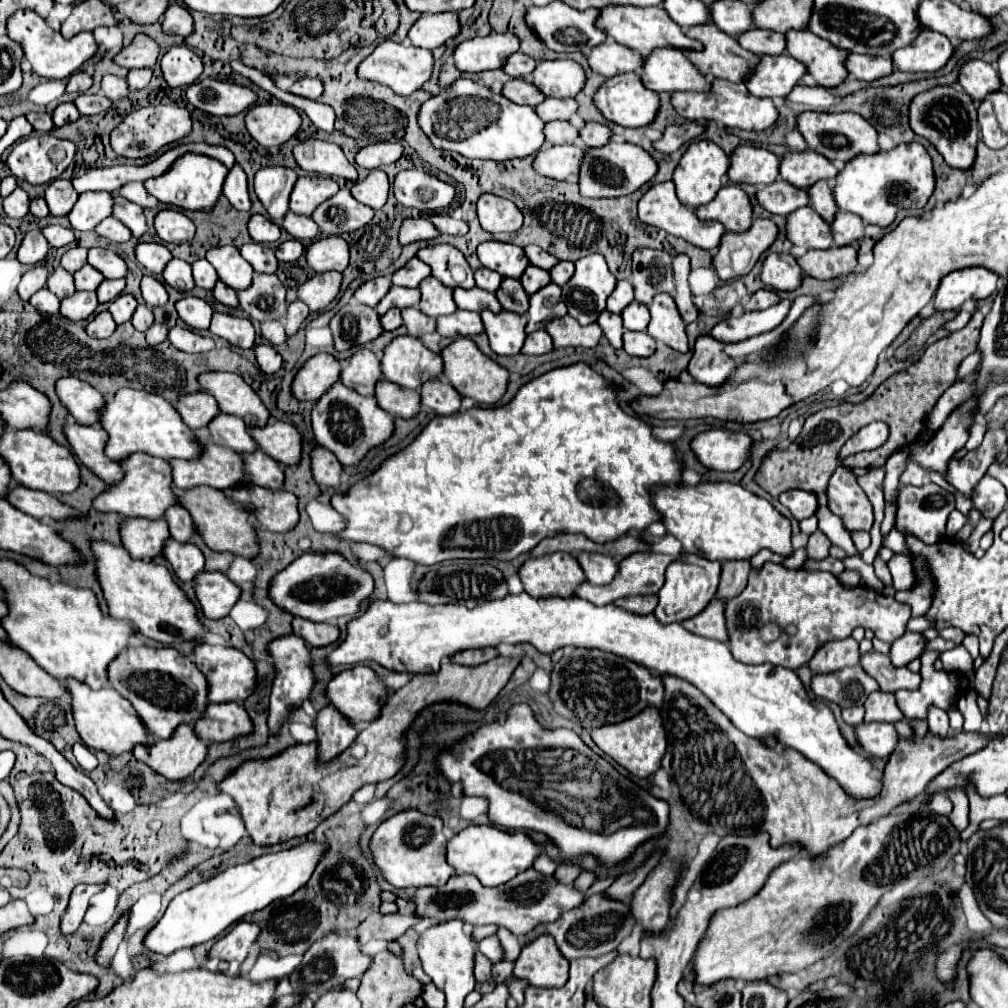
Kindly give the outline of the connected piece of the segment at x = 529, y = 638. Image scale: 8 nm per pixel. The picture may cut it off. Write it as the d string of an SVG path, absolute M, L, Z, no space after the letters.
M526 592L518 596L508 594L470 610L458 604L432 606L426 602L394 604L376 600L370 602L364 614L348 624L346 640L328 656L328 660L332 666L378 662L396 672L436 674L440 662L456 652L522 642L532 644L544 654L552 654L566 646L612 652L660 676L678 676L710 698L738 730L760 740L774 736L784 748L792 748L820 766L850 798L866 800L878 796L882 790L882 780L872 774L872 760L850 748L832 710L808 696L794 670L778 668L774 664L742 664L730 654L724 642L696 636L682 628L682 624L662 626L652 614L634 616L632 612L612 608L612 604L596 606L582 598L532 598Z

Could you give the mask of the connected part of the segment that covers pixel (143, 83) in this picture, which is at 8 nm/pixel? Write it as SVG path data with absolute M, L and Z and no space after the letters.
M140 68L140 70L130 70L130 74L126 76L130 90L142 90L148 86L152 78L152 68Z

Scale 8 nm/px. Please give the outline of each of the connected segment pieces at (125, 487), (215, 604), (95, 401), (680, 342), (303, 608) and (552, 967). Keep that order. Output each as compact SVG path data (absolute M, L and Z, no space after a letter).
M138 454L138 456L130 456L130 460L120 462L124 468L124 480L120 484L114 484L112 490L102 492L96 500L94 500L94 508L100 512L118 512L120 516L130 516L130 518L148 518L148 520L158 520L164 518L164 512L174 506L180 504L178 496L172 492L172 470L170 470L170 462L166 460L158 460L154 456L148 454Z
M202 572L196 578L196 596L206 618L224 618L238 602L242 590L222 572Z
M68 376L58 380L56 392L78 424L84 426L100 424L100 412L106 402L98 390L90 388L90 384Z
M670 294L654 296L650 314L652 314L652 320L650 320L646 332L654 340L664 342L666 346L686 354L690 350L688 336L686 336L686 322L682 320L674 298Z
M304 552L274 578L274 584L270 584L270 594L280 608L312 622L336 622L340 616L354 616L372 592L372 574L366 568L348 562L338 552Z
M540 936L534 944L522 948L514 974L526 978L532 986L562 988L568 982L568 960L558 952L552 936Z

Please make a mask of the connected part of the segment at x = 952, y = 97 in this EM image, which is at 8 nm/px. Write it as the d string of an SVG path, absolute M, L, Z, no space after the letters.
M932 88L922 96L916 96L910 104L910 126L912 130L926 138L952 168L968 170L974 166L976 146L980 142L978 114L972 98L958 88Z

